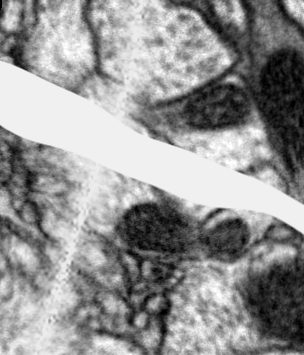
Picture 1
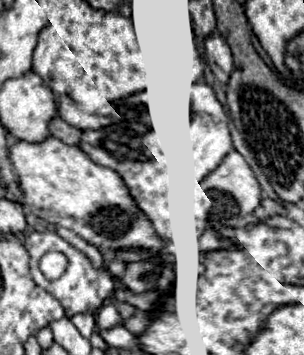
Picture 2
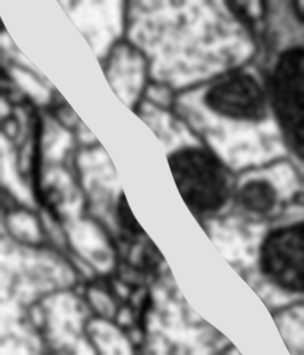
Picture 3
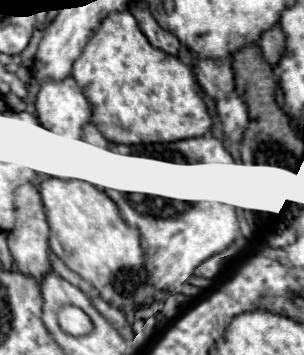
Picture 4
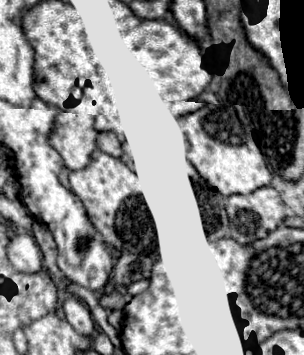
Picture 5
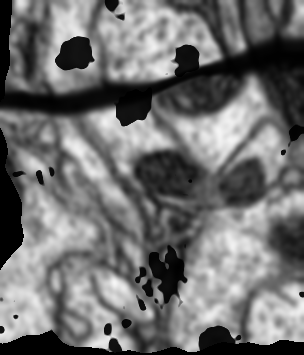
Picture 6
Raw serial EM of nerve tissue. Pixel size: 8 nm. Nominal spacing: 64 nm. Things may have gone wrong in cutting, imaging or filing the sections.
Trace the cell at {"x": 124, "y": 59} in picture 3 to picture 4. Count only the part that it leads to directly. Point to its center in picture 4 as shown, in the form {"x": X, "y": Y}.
{"x": 62, "y": 110}

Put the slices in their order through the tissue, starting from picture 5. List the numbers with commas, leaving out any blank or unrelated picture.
5, 3, 1, 6, 2, 4

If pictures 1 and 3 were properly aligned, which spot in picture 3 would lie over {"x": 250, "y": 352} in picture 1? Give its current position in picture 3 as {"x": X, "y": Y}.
{"x": 277, "y": 308}

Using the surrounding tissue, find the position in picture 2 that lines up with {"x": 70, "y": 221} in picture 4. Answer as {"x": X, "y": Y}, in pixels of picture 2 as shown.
{"x": 42, "y": 182}

